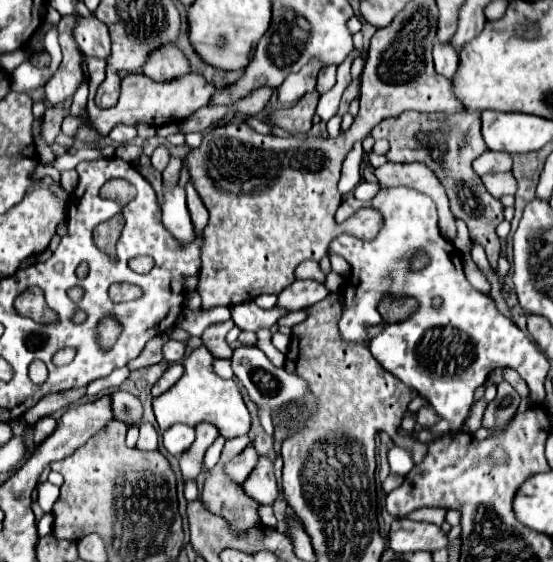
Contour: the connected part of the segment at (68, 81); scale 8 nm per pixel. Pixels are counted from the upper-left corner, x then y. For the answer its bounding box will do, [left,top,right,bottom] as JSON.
[44,16,84,106]

